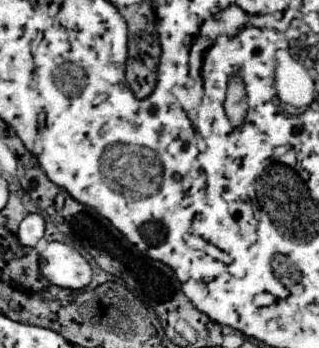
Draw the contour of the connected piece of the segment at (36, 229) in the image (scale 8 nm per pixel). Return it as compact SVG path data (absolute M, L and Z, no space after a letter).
M31 215L31 217L25 217L25 221L21 221L19 225L19 243L21 245L29 245L29 247L35 247L39 243L39 239L43 237L45 233L45 221L41 215Z

